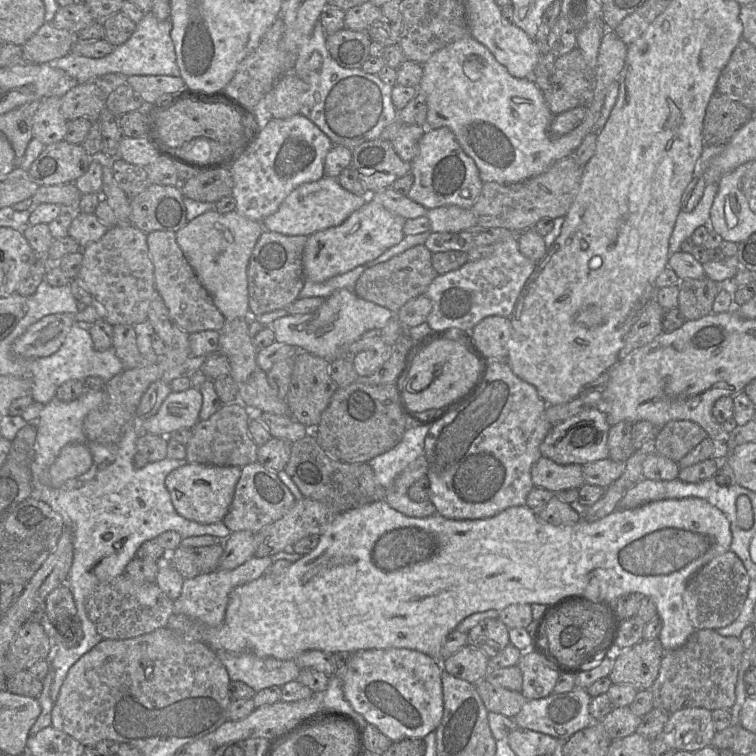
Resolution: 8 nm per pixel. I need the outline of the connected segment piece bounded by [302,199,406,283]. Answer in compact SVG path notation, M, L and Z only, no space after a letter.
M370 199L340 225L309 235L302 255L304 281L325 282L378 258L403 239L405 220Z

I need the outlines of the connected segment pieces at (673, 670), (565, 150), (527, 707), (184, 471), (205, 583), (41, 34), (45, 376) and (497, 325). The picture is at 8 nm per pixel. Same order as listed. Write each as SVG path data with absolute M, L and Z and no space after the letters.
M713 629L695 630L683 646L664 651L658 676L650 688L654 707L669 713L691 707L730 710L735 703L738 669L744 652L738 637L725 637Z
M613 31L605 32L599 48L597 65L593 71L593 94L585 106L586 117L577 128L560 137L550 134L549 126L554 115L534 81L511 76L490 50L470 34L436 51L423 64L423 76L417 88L426 97L426 122L430 128L445 126L453 132L463 151L475 162L483 183L518 183L543 173L553 163L573 155L583 138L594 132L608 88L612 82L619 79L627 52L628 46Z
M575 688L563 694L552 693L546 698L528 700L513 719L521 729L546 734L559 741L566 741L576 732L587 728L594 722L589 713L591 700L592 697L586 689Z
M188 463L171 471L165 480L171 502L176 512L185 519L200 523L222 522L232 503L241 467L214 466Z
M252 557L232 570L215 570L191 579L184 579L180 596L173 601L174 614L184 615L206 627L218 627L225 618L226 608L232 591L260 578L276 562L270 557Z
M45 22L37 32L22 45L30 63L51 63L71 52L75 34L58 29Z
M75 324L57 352L37 360L30 368L31 391L29 394L35 402L46 404L55 398L59 386L67 381L84 380L91 376L108 381L124 370L126 369L112 348L103 351L95 349L88 327Z
M488 316L468 333L490 360L506 360L512 327L508 317Z

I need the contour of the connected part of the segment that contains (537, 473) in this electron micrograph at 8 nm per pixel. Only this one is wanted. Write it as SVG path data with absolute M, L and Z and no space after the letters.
M540 457L532 466L531 478L534 486L557 492L580 488L584 484L583 466L580 464L557 464Z

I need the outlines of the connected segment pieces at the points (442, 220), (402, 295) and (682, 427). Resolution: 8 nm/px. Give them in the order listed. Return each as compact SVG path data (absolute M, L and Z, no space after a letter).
M454 205L428 209L425 216L430 221L430 232L457 233L476 225L472 210Z
M424 245L414 246L386 262L366 269L357 280L353 292L361 299L387 308L394 314L408 301L422 295L439 275L431 263L432 252Z
M670 421L659 428L655 437L656 453L677 463L707 437L707 432L696 422Z

